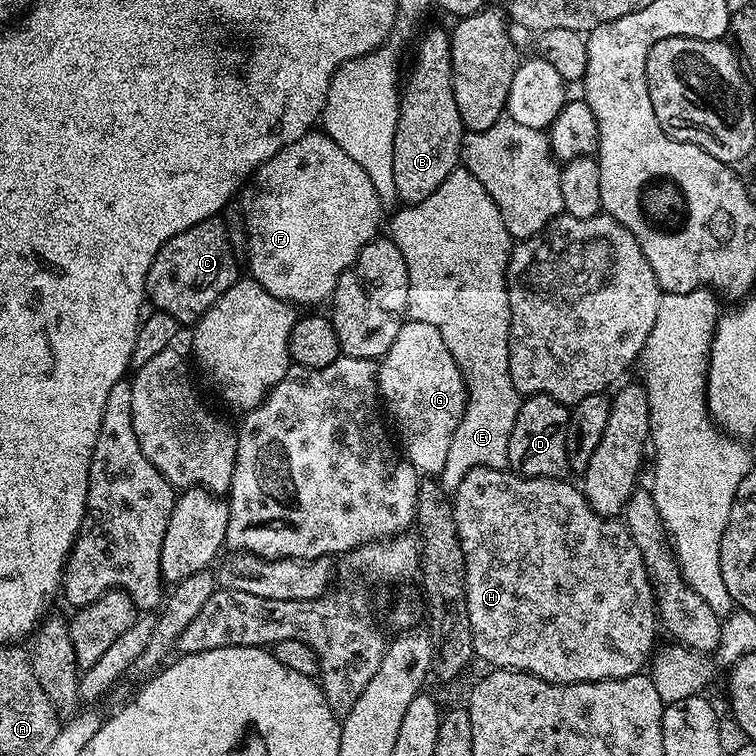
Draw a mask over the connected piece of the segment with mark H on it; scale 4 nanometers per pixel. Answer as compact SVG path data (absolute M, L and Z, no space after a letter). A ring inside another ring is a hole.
M479 467L470 469L462 482L458 483L451 502L466 566L466 610L470 614L473 653L492 664L488 666L493 669L511 668L514 672L529 672L551 684L585 684L595 680L621 680L635 676L649 663L654 652L652 643L656 640L656 628L658 632L658 613L652 582L642 562L642 554L638 546L634 546L634 538L630 538L627 526L619 519L599 516L588 505L583 491L568 482L564 478L551 480L537 476L517 476L515 472L503 468Z

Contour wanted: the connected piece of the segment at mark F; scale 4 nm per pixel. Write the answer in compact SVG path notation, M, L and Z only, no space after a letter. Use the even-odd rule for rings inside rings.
M323 130L307 132L305 136L298 138L290 145L284 146L283 150L260 165L245 183L239 193L238 201L241 210L244 212L246 230L249 232L246 249L248 249L248 268L252 271L249 272L251 279L257 280L266 290L270 290L270 294L274 294L274 298L287 300L293 306L320 304L323 300L325 303L331 297L332 291L336 289L338 278L351 266L354 258L358 258L362 246L366 246L371 240L377 239L379 232L376 231L382 228L382 220L380 224L382 205L373 184L370 183L366 170L362 170L362 166L358 166L358 162L354 162L354 158L350 158L350 154L346 154L346 150L342 150L342 146L338 146L338 142L334 142Z

